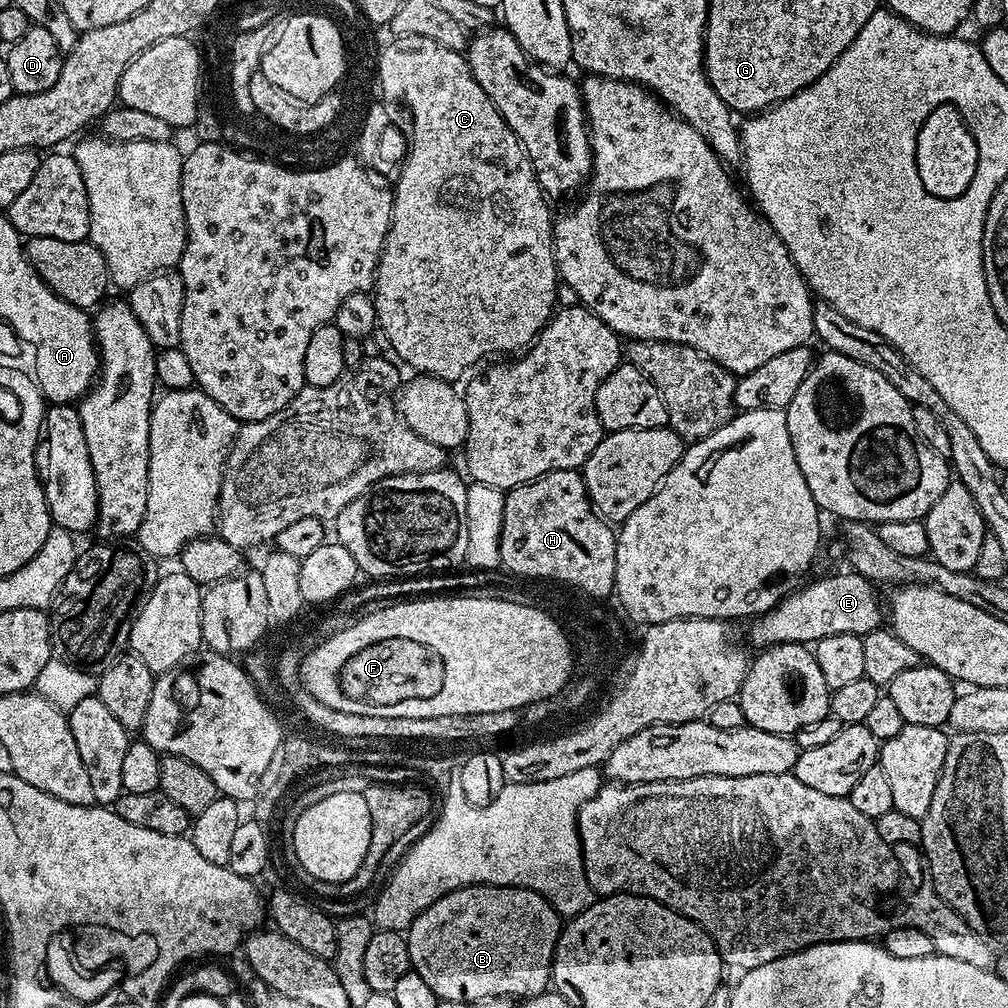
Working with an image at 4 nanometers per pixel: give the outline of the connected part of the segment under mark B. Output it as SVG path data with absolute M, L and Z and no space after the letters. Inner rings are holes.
M472 884L439 896L406 929L411 971L417 972L440 1000L474 1002L478 998L527 998L549 987L552 955L560 937L562 917L539 892L499 884Z

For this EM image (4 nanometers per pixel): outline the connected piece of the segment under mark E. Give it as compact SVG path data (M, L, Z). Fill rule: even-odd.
M845 570L837 576L826 576L822 580L816 580L797 592L785 595L775 604L769 612L763 612L751 621L750 640L756 650L771 648L774 644L806 644L815 645L817 640L830 638L830 634L854 634L864 637L867 632L872 632L881 627L880 620L880 596L876 593L877 585L860 576L857 572Z

